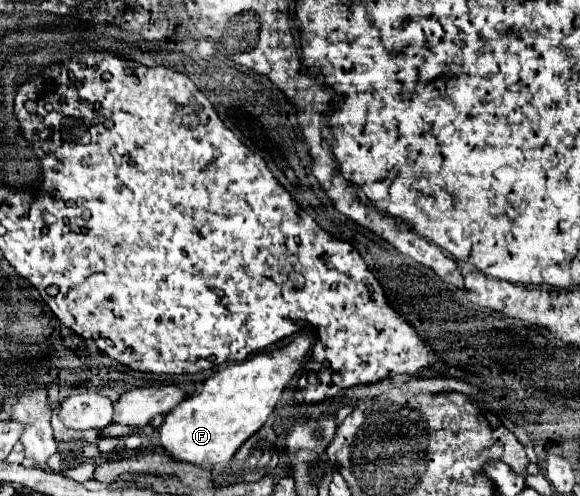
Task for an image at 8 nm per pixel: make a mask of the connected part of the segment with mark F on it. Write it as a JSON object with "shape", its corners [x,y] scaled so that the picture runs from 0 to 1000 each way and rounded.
{"shape":[[[514,673],[500,694],[469,706],[466,714],[441,714],[421,730],[403,730],[372,750],[352,770],[345,794],[314,806],[286,835],[276,859],[276,891],[307,927],[334,935],[390,935],[407,907],[459,855],[466,831],[483,806],[490,782],[528,730],[534,681]]]}

